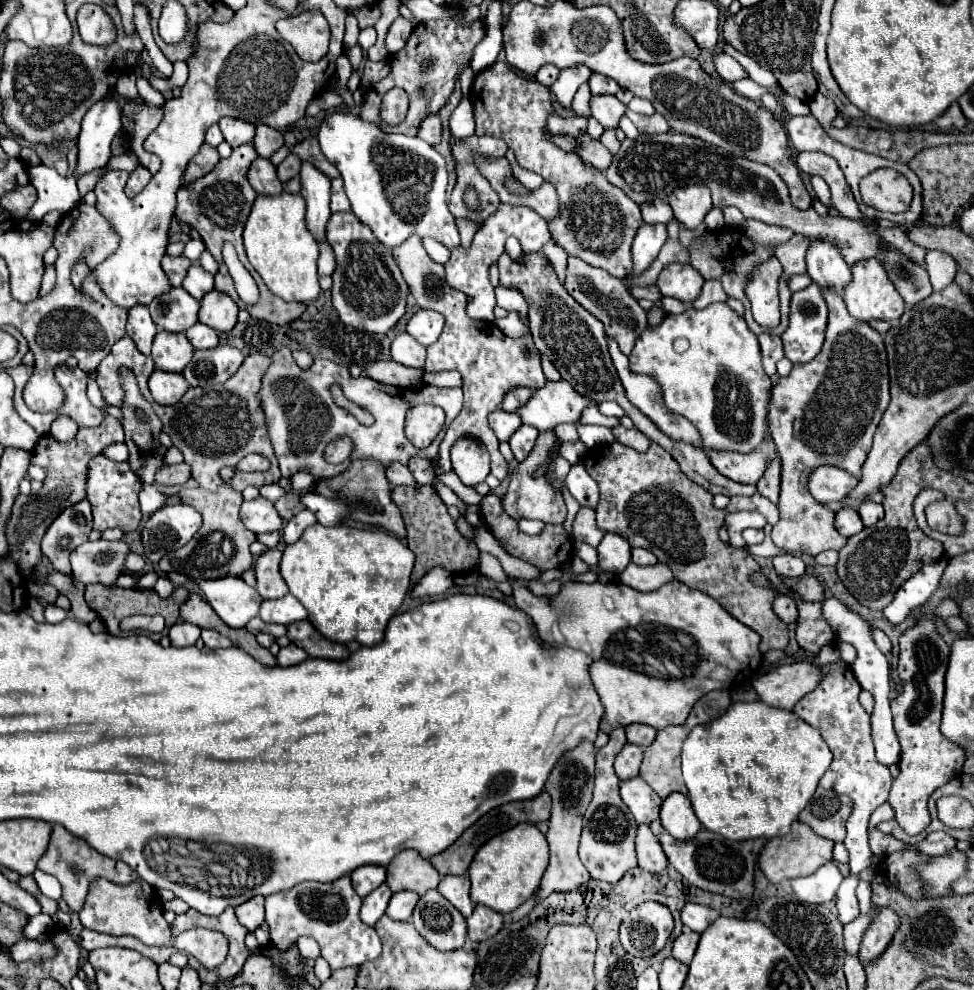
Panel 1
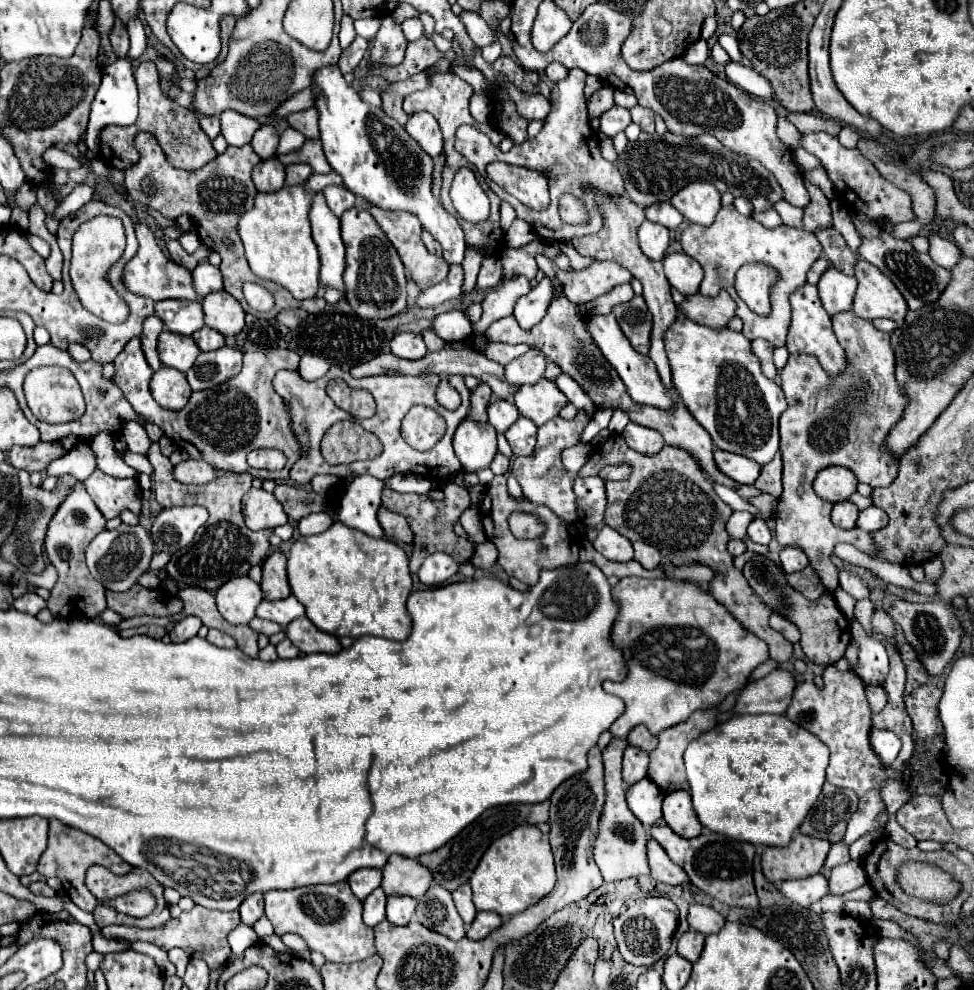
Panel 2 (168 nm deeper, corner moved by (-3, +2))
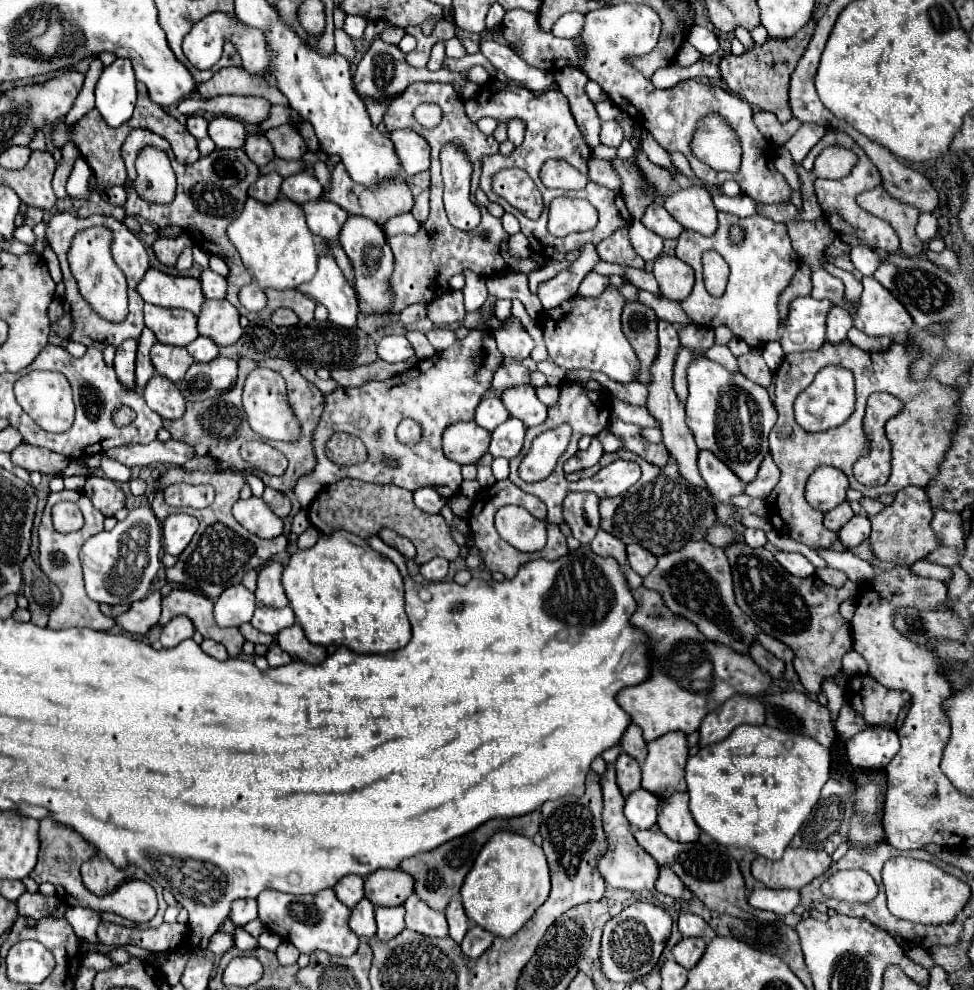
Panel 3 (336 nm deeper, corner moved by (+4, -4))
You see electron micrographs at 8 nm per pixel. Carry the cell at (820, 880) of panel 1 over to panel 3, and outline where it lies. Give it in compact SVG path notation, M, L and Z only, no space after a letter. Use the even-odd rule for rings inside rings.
M755 888L749 896L751 906L777 914L791 914L801 904L801 892L795 889Z

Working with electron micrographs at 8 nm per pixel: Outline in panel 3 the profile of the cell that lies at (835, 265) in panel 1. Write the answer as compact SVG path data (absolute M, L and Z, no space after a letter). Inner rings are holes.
M833 306L827 314L827 340L829 342L841 342L847 338L847 330L853 326L851 316L847 310Z

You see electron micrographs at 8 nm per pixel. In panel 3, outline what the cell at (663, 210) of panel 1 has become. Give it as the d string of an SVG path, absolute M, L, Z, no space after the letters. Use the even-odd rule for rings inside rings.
M649 204L641 222L661 238L677 238L683 226L663 208L663 204Z

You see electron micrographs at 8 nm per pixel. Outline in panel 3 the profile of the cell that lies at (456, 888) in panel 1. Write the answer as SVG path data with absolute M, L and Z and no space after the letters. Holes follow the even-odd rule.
M455 896L449 906L445 908L445 914L447 914L447 920L449 920L449 936L455 940L455 942L461 942L465 932L469 930L469 918L463 910L463 904L461 904L461 896Z

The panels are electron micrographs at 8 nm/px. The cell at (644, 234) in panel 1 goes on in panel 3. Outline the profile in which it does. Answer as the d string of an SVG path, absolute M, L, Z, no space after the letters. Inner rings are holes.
M633 220L629 226L629 238L631 238L631 246L635 248L635 252L643 258L643 260L655 260L659 258L661 250L663 250L663 238L655 232L651 232L649 228L645 228L639 220Z

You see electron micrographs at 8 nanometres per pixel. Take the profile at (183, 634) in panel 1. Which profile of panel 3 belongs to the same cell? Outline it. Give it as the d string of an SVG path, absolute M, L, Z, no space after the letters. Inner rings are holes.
M179 616L179 618L173 618L167 626L163 626L161 630L161 644L165 648L173 648L177 646L179 642L191 638L195 632L193 628L193 622L187 618L187 616Z

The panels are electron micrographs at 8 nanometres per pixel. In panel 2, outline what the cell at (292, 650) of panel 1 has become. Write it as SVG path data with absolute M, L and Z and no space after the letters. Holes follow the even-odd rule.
M286 638L282 640L278 646L276 646L276 652L278 652L278 658L296 658L300 656L300 650Z

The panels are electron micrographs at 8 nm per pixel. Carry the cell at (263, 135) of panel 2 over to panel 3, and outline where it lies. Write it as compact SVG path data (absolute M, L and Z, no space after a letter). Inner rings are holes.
M249 134L243 146L245 154L251 158L251 162L255 162L259 168L265 166L269 160L275 158L273 154L273 146L271 142L265 138L265 134Z

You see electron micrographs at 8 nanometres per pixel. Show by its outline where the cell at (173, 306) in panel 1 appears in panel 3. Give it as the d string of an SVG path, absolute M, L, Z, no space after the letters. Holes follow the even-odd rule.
M145 304L145 326L151 328L159 342L171 346L187 346L193 342L197 332L197 318L179 308L157 308L153 304Z

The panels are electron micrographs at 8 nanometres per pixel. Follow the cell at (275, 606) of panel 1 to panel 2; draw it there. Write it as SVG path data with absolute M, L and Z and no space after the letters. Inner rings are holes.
M294 596L286 600L278 600L278 602L262 600L262 604L256 608L258 618L278 622L282 628L286 628L292 620L300 618L302 614L304 614L304 606L298 600L294 600Z

